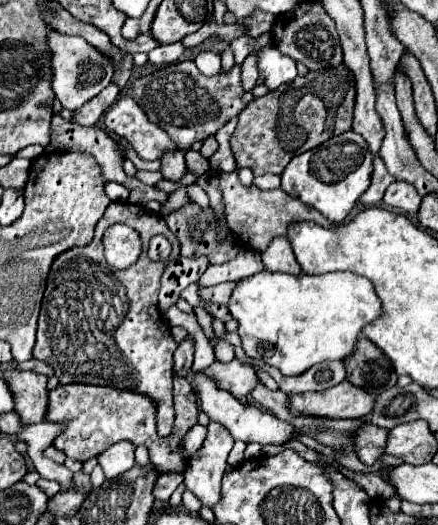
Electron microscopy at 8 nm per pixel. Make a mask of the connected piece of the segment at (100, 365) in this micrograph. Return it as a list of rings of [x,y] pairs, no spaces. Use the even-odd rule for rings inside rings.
[[[127,201],[111,203],[95,227],[91,245],[81,247],[79,255],[77,249],[69,249],[55,259],[41,305],[33,357],[49,363],[61,385],[109,385],[115,389],[145,393],[157,407],[157,433],[165,437],[171,433],[175,419],[171,365],[177,343],[171,337],[169,325],[161,317],[157,305],[151,305],[157,303],[159,279],[167,265],[161,261],[155,263],[147,257],[149,239],[159,233],[171,243],[169,259],[178,259],[179,241],[167,229],[161,215],[153,215],[145,207]],[[116,223],[129,225],[141,235],[143,251],[129,269],[111,267],[103,255],[101,235],[109,225]]]

